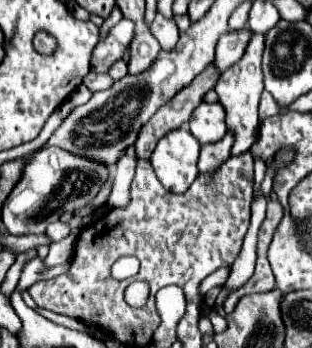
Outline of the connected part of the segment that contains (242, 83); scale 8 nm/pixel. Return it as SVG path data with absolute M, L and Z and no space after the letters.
M254 33L242 59L224 71L224 75L220 77L220 83L216 85L216 93L220 95L220 103L226 109L226 125L228 125L228 129L234 129L234 133L236 133L232 155L240 155L244 151L250 151L250 147L254 145L256 135L258 135L258 125L260 125L258 101L260 101L262 91L264 91L262 69L260 69L262 53L264 53L264 35Z

